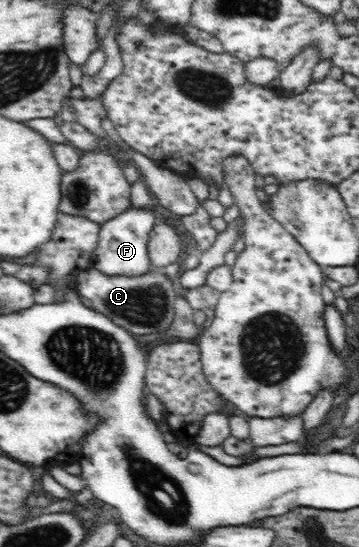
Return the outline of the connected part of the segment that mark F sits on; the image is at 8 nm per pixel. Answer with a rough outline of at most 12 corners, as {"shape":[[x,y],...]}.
{"shape":[[131,207],[101,225],[92,258],[107,276],[153,268],[156,212]]}

